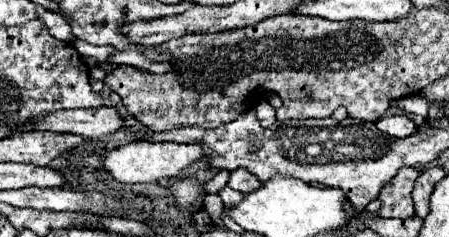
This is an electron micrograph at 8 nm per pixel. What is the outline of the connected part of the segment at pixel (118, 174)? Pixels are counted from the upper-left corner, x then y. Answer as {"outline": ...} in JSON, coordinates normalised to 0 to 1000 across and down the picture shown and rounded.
{"outline":[[[287,599],[256,633],[247,633],[229,675],[225,709],[238,717],[261,768],[274,776],[314,776],[314,768],[350,768],[359,751],[399,743],[408,709],[452,667],[448,616],[434,608],[385,608],[385,599]]]}

